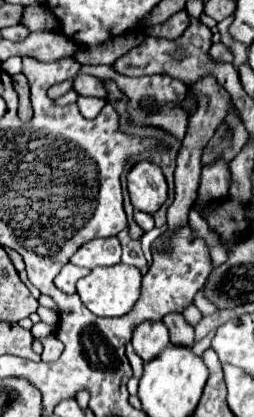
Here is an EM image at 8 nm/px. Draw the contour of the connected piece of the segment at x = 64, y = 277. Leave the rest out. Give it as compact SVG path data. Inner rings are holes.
M66 264L62 270L60 270L60 274L54 278L54 284L62 290L62 292L66 292L66 294L74 294L76 292L76 282L82 278L82 276L86 276L90 270L88 268L80 268L80 266L74 266L74 264Z

